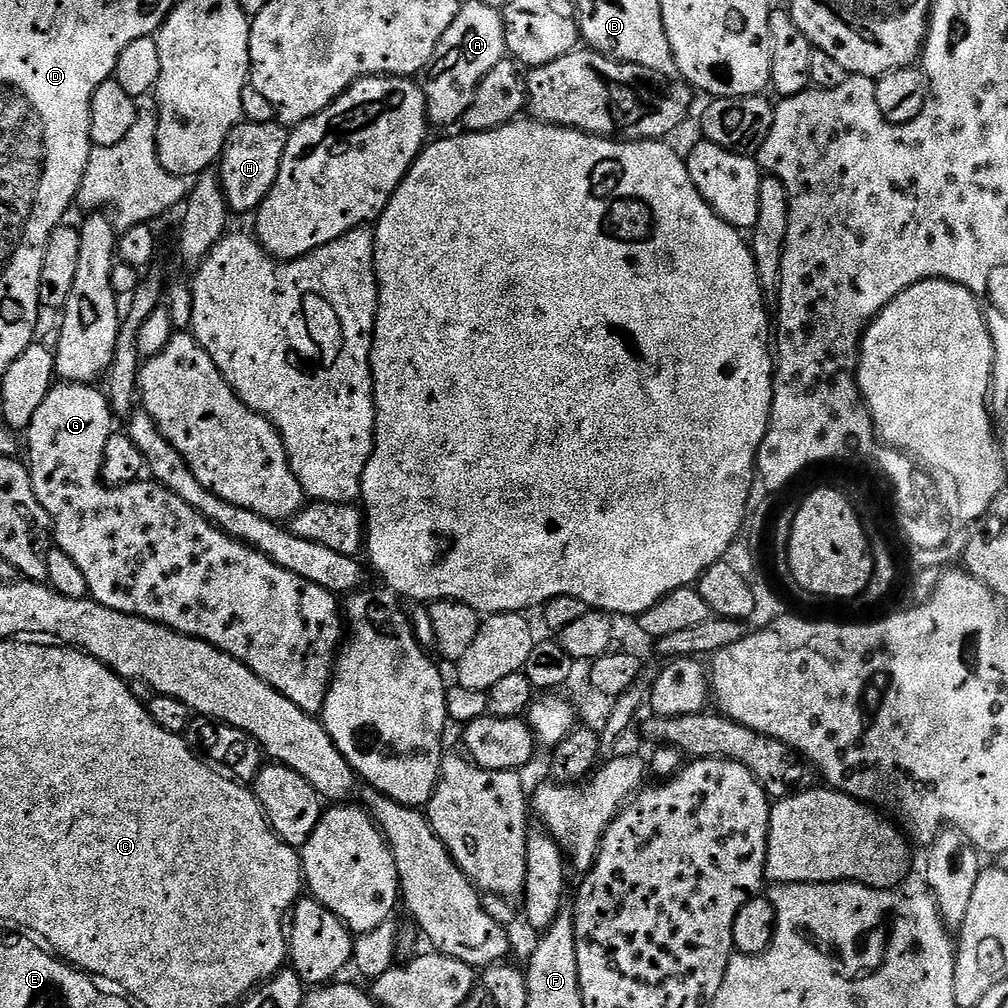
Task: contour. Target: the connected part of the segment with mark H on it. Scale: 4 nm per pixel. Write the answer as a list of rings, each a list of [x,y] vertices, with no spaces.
[[[241,122],[233,128],[224,143],[224,151],[218,161],[218,175],[224,197],[233,213],[248,212],[259,208],[260,203],[270,194],[278,178],[282,154],[286,150],[289,129],[279,122],[250,124]]]

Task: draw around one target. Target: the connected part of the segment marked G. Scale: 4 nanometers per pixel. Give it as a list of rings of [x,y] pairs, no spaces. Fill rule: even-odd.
[[[60,382],[48,391],[46,402],[42,402],[42,406],[38,406],[38,410],[34,413],[34,418],[26,430],[26,452],[28,448],[29,460],[27,463],[30,465],[32,473],[32,489],[38,502],[52,520],[51,533],[54,537],[55,547],[70,554],[70,558],[74,558],[78,570],[82,570],[82,574],[86,577],[89,597],[110,610],[118,610],[131,616],[141,616],[144,620],[165,624],[166,627],[180,632],[183,636],[193,636],[199,640],[205,640],[206,643],[213,644],[218,650],[230,654],[235,660],[241,660],[247,668],[254,670],[254,674],[258,674],[258,678],[262,678],[267,684],[274,686],[274,690],[278,690],[278,694],[290,698],[290,702],[294,702],[294,706],[298,706],[302,711],[313,714],[323,713],[328,687],[332,684],[334,665],[338,659],[338,649],[342,644],[342,636],[340,640],[342,608],[336,605],[337,597],[333,593],[322,590],[322,586],[318,586],[314,582],[306,582],[306,578],[298,578],[298,574],[290,574],[290,570],[282,570],[274,562],[270,562],[270,558],[266,558],[266,554],[254,550],[248,544],[243,544],[241,540],[230,538],[222,529],[214,527],[206,517],[198,514],[198,510],[194,510],[194,506],[182,502],[182,498],[178,498],[178,494],[166,490],[151,479],[141,478],[134,484],[127,484],[121,488],[109,488],[104,483],[100,471],[104,461],[106,442],[112,437],[114,431],[112,423],[114,423],[112,405],[109,404],[107,395],[101,389],[99,392],[92,384]]]

